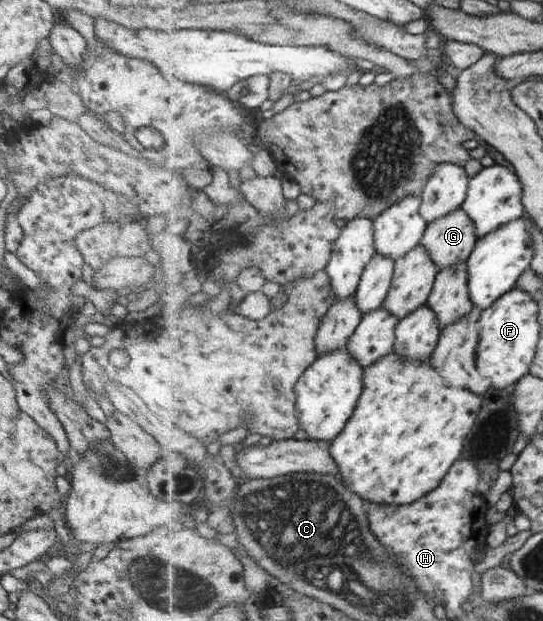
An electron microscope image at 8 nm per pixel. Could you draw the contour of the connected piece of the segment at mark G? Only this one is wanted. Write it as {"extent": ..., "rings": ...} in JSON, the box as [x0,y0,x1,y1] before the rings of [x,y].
{"extent":[421,208,477,270],"rings":[[[462,208],[429,223],[421,240],[439,270],[451,264],[466,263],[477,244],[477,226]]]}

